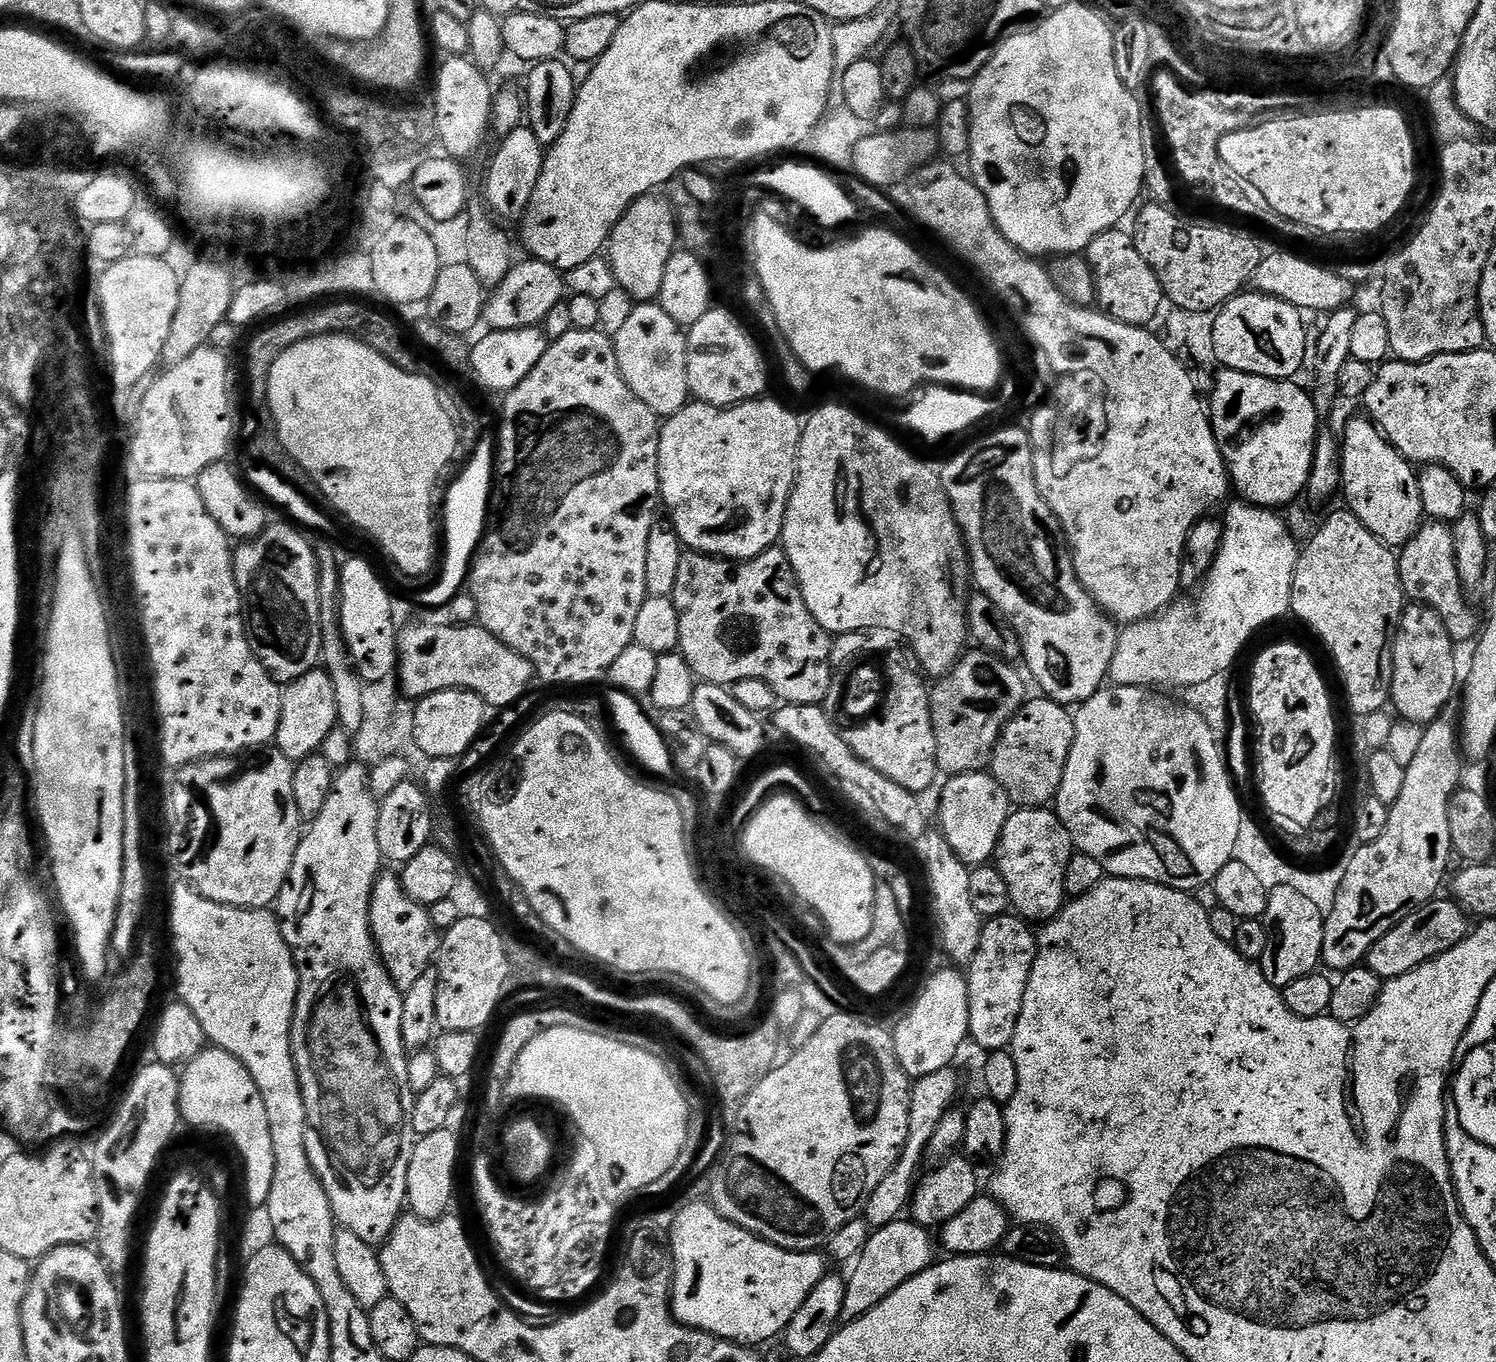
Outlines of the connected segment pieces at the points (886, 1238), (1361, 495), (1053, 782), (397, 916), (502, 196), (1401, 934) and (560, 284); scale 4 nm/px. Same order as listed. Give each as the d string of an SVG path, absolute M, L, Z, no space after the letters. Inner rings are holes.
M901 1218L875 1229L869 1235L862 1254L851 1265L852 1273L847 1273L841 1321L857 1320L862 1318L862 1314L874 1310L874 1306L894 1294L898 1286L932 1267L937 1259L936 1252L938 1248L933 1233L911 1218Z
M1367 417L1352 419L1344 430L1340 440L1341 455L1341 493L1347 502L1347 509L1354 513L1383 544L1396 550L1408 543L1423 523L1426 509L1424 507L1424 490L1419 484L1413 465L1404 459L1399 451L1388 440L1384 439L1381 431Z
M1039 698L1040 700L1025 699L1008 719L1008 725L1001 730L996 745L992 748L990 774L1006 790L1009 801L1020 808L1042 808L1051 805L1056 799L1056 792L1060 789L1062 774L1066 770L1066 762L1072 739L1074 738L1073 713L1056 700Z
M385 871L376 880L370 902L372 937L380 949L384 968L390 974L393 984L401 993L410 990L422 974L426 974L437 959L440 951L441 933L432 920L432 913L423 904L417 904L404 892L399 875L395 871Z
M521 126L513 132L503 133L501 140L504 141L497 146L496 153L488 164L488 177L484 180L484 200L488 203L487 211L493 217L501 221L504 219L516 222L527 210L530 198L534 194L534 186L538 186L546 148L545 145L540 144L535 133L528 126Z
M1433 898L1418 910L1414 910L1394 930L1390 930L1369 950L1366 957L1366 967L1374 974L1378 974L1381 981L1392 980L1395 976L1406 974L1418 966L1422 966L1427 960L1433 960L1438 954L1458 946L1470 931L1469 913L1465 912L1455 899L1440 900Z
M535 258L513 263L512 269L502 278L497 288L491 289L484 301L483 323L493 332L535 328L543 325L544 319L562 304L566 296L565 277L560 269Z

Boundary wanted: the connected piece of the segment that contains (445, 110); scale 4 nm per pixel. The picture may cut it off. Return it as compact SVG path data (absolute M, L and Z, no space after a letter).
M452 54L447 57L436 76L437 134L443 151L452 158L472 156L484 144L484 135L490 132L494 88L488 85L489 78L480 71L471 59Z

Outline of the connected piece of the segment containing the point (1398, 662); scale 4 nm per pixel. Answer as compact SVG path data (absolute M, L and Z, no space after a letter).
M1409 603L1404 613L1400 616L1400 625L1396 627L1396 639L1392 642L1392 694L1391 707L1396 707L1396 712L1401 721L1411 724L1426 726L1441 712L1449 707L1452 695L1457 695L1458 680L1456 684L1456 652L1454 641L1446 630L1442 618L1438 618L1435 610L1427 604Z

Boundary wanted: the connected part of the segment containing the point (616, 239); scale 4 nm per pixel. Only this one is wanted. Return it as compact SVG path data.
M660 194L639 196L608 236L606 259L612 268L615 287L633 296L633 301L655 301L662 290L666 262L670 262L677 248L677 214L672 202Z

